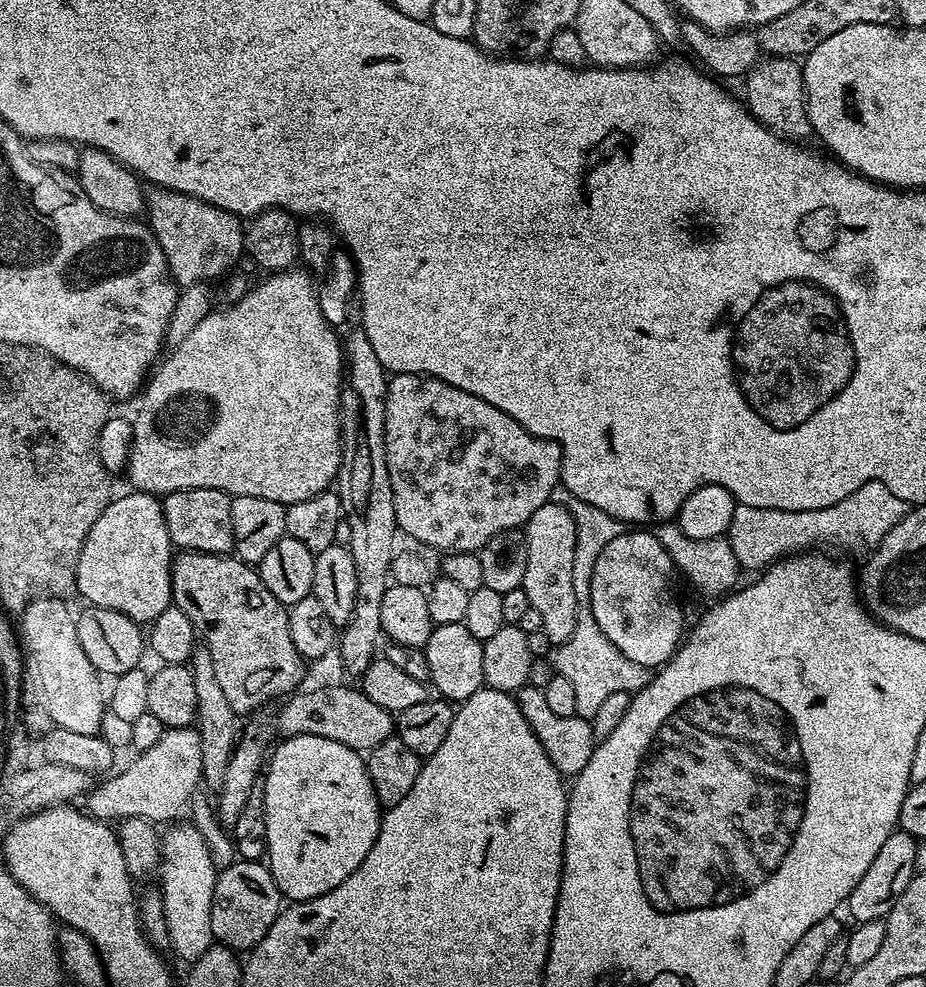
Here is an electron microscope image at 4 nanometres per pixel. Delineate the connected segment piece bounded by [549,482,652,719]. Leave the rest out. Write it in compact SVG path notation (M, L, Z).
M561 482L556 484L551 491L551 504L560 504L571 514L575 522L575 556L573 565L573 585L576 602L576 618L574 634L562 644L556 652L554 666L559 675L569 679L573 684L577 705L576 715L591 719L603 705L605 699L613 694L634 694L645 687L651 680L652 674L649 669L631 662L610 640L603 634L598 626L590 606L590 581L593 577L594 563L602 552L614 540L620 536L624 526L620 520L583 502L574 495L566 485Z

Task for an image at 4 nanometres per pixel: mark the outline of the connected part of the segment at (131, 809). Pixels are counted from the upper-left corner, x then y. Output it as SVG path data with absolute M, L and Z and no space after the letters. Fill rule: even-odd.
M192 726L169 728L162 734L162 738L158 738L158 742L154 742L154 746L150 746L150 750L139 753L135 758L137 760L125 772L120 772L117 776L109 775L104 778L109 778L109 780L104 780L101 784L99 781L87 794L86 811L88 815L105 822L116 822L126 816L137 816L153 822L175 821L179 817L176 815L187 806L188 799L195 794L196 787L201 787L202 784L202 742L199 731Z

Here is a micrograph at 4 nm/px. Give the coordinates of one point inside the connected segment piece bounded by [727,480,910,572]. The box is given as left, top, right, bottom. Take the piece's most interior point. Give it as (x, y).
(759, 536)

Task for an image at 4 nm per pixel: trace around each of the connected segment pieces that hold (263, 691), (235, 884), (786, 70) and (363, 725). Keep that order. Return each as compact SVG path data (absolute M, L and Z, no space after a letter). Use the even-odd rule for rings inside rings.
M177 551L172 561L172 604L178 610L182 610L182 614L186 614L186 618L190 618L196 625L196 631L202 637L203 647L210 650L210 659L214 662L214 675L218 678L218 686L222 686L222 694L226 694L226 699L230 701L230 706L234 706L236 712L247 714L247 712L254 711L255 708L262 707L263 704L270 703L271 700L279 701L281 698L295 693L301 687L306 671L306 661L303 656L298 654L294 641L290 638L288 608L282 602L278 602L278 598L274 598L274 594L270 594L270 590L266 590L259 571L253 565L245 564L243 560L232 554L219 556L208 552Z
M237 859L229 868L221 867L216 877L210 906L210 930L217 944L233 950L251 950L270 930L282 911L282 897L271 872L260 860Z
M768 56L748 71L748 100L746 107L759 124L765 124L774 134L793 142L804 142L813 135L804 97L804 70L795 59L787 56Z
M347 683L332 685L313 693L299 691L287 697L279 705L280 713L276 716L276 728L281 737L317 736L330 738L334 742L342 742L342 746L350 746L355 752L366 754L378 742L386 742L386 738L394 735L394 716L378 702L370 702L359 687L347 688Z

